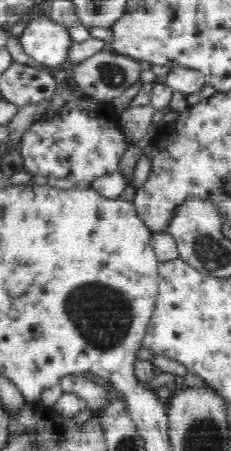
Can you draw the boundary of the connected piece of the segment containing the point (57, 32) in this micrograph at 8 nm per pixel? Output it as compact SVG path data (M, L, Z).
M39 16L37 18L31 19L22 34L18 36L20 39L20 47L24 50L24 54L29 58L32 58L34 62L42 64L44 67L59 67L66 60L70 46L74 43L70 39L70 35L66 28L57 22L50 19L49 16Z

